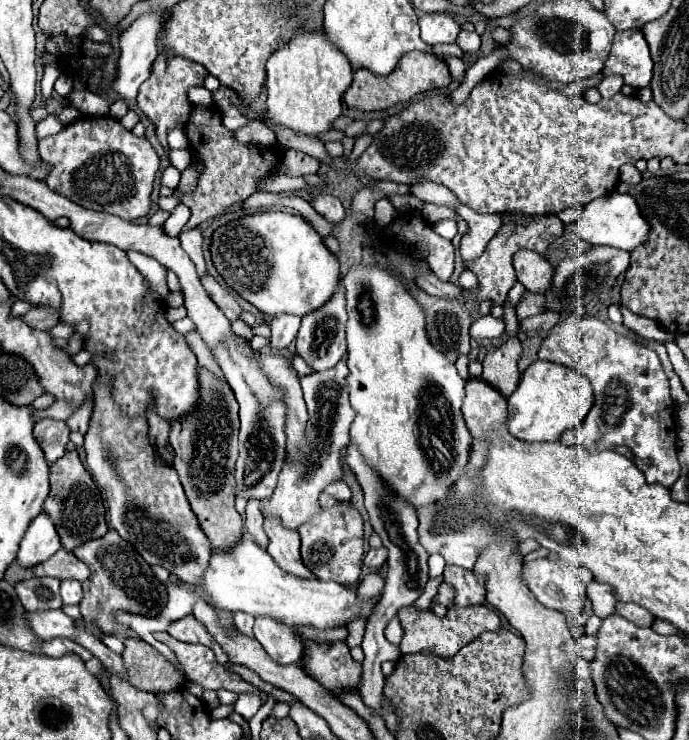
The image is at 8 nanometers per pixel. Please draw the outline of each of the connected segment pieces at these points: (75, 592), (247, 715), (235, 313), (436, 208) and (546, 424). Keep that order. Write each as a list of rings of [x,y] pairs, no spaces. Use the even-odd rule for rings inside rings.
[[[77,580],[61,582],[61,598],[63,598],[65,606],[67,604],[79,604],[81,596],[83,596],[83,590],[81,590],[81,584]]]
[[[241,694],[235,702],[235,712],[241,714],[245,720],[251,720],[251,716],[261,708],[261,700],[253,694]]]
[[[205,276],[201,282],[203,282],[203,288],[209,292],[209,296],[213,298],[213,302],[223,310],[223,314],[229,320],[239,320],[241,318],[243,308],[239,306],[239,302],[213,276]]]
[[[425,203],[421,214],[431,224],[442,219],[455,220],[456,218],[456,213],[450,208],[432,203]]]
[[[537,360],[521,376],[517,390],[507,398],[507,430],[523,442],[555,442],[565,430],[575,428],[593,406],[593,388],[583,374],[555,364]]]

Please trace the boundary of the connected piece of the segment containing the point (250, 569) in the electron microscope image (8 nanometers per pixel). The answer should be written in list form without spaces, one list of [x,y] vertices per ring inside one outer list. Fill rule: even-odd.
[[[243,538],[229,554],[213,554],[209,568],[203,576],[203,588],[195,588],[191,584],[175,584],[169,582],[169,600],[165,610],[157,618],[143,618],[127,612],[117,612],[115,618],[119,624],[131,626],[145,642],[158,650],[181,673],[183,681],[187,682],[183,670],[177,661],[173,651],[166,645],[158,642],[153,632],[163,632],[173,620],[179,620],[191,612],[195,606],[195,600],[211,602],[215,608],[223,608],[229,612],[247,612],[251,616],[269,616],[277,622],[295,626],[315,626],[315,628],[337,628],[345,626],[357,618],[369,620],[373,614],[373,608],[379,600],[379,596],[373,598],[361,598],[355,588],[341,586],[337,582],[323,582],[323,580],[301,580],[299,576],[283,572],[275,560],[257,548],[257,544],[251,538]]]

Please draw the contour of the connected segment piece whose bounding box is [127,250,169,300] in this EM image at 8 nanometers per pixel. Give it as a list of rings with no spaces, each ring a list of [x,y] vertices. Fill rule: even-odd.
[[[127,250],[127,256],[135,264],[135,268],[145,276],[145,280],[151,284],[151,288],[157,292],[159,300],[165,300],[165,296],[169,294],[169,288],[167,288],[167,282],[165,282],[167,270],[157,260],[143,256],[135,250]]]

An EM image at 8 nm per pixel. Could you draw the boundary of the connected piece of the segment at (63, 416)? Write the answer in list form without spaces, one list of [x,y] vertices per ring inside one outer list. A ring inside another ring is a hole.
[[[55,400],[49,408],[45,410],[33,410],[33,420],[43,420],[43,418],[53,418],[53,420],[67,420],[77,408],[65,400]]]

